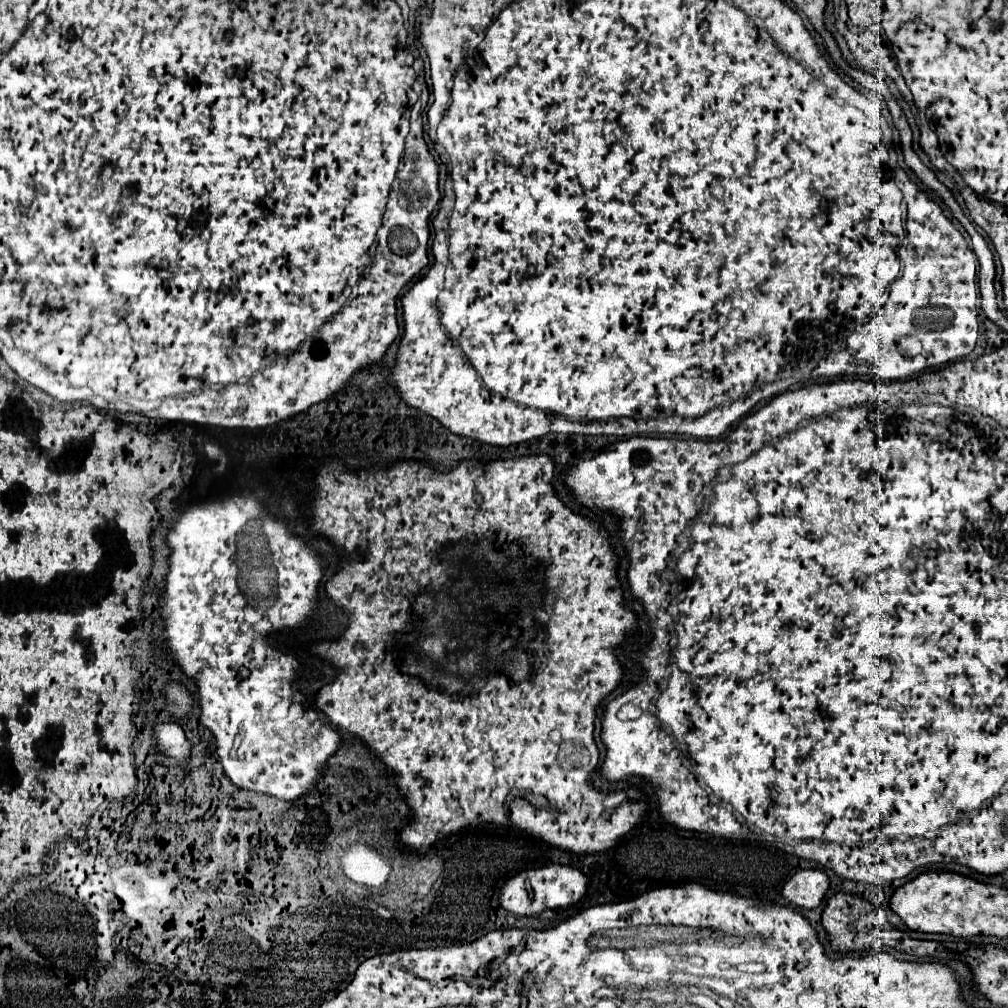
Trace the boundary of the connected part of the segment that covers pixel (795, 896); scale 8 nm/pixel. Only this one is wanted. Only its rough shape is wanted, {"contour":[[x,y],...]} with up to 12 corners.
{"contour":[[819,868],[799,870],[783,896],[801,908],[817,908],[829,890]]}

